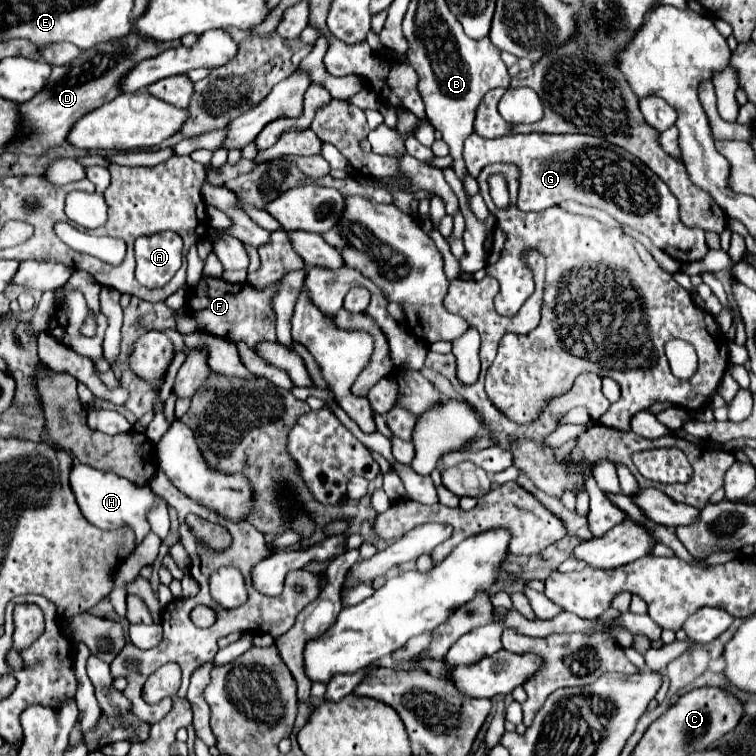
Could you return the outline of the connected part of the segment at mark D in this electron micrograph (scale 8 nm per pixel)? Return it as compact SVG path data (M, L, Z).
M130 31L126 37L112 39L104 45L94 45L92 49L82 51L72 63L52 67L52 77L48 79L48 85L32 97L32 101L24 103L24 117L28 117L28 129L32 129L32 137L26 141L20 141L20 145L12 145L10 151L26 153L26 155L44 155L50 147L62 145L72 129L72 125L84 117L86 113L94 111L96 107L104 105L106 101L112 101L122 93L120 81L124 75L134 69L140 61L160 55L162 51L170 47L178 47L180 41L154 41L140 37L138 33Z

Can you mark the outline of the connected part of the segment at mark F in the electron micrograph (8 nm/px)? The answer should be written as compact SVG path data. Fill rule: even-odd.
M202 277L194 287L188 289L188 295L186 295L186 309L188 309L188 315L196 319L198 329L200 329L202 333L228 339L230 343L240 343L240 341L244 341L244 343L256 353L256 345L258 345L258 343L262 343L262 341L276 343L276 341L278 341L278 339L276 339L276 315L274 315L274 309L272 309L272 299L274 299L276 293L278 293L278 285L276 285L276 283L258 289L258 287L248 285L248 283L226 283L224 279Z

